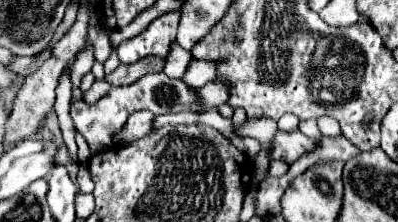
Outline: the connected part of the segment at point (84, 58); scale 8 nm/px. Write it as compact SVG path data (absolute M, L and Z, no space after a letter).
M87 41L85 49L83 49L83 51L79 51L79 55L77 55L75 63L71 65L71 81L73 81L73 85L75 85L75 87L79 87L79 83L81 83L81 77L83 77L85 73L89 73L89 71L91 71L93 63L95 63L93 45Z

